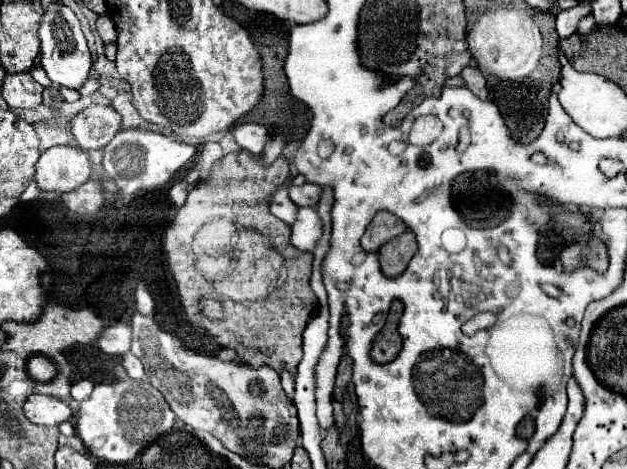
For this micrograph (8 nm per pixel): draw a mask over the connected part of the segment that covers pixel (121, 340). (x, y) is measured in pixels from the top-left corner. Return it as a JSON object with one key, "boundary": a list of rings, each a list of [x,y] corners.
{"boundary":[[[116,323],[112,327],[106,327],[100,333],[100,339],[96,341],[96,345],[108,355],[126,355],[130,351],[130,341],[132,341],[130,325]]]}

